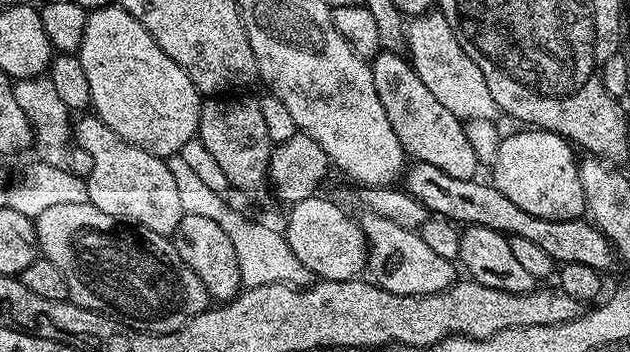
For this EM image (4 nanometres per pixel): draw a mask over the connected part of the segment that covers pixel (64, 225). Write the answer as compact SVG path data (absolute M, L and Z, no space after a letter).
M92 203L81 205L52 205L35 219L35 236L42 258L53 261L65 273L67 299L90 311L110 315L126 327L151 331L154 335L181 329L194 315L207 310L209 296L201 277L181 261L174 242L168 236L158 235L148 227L134 227L97 209Z

